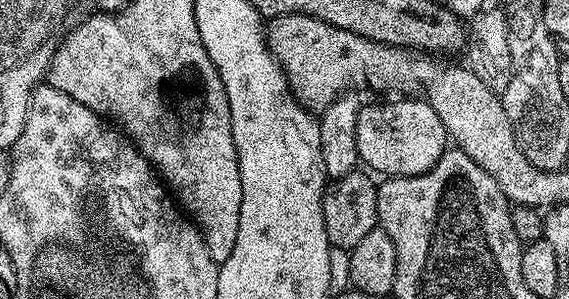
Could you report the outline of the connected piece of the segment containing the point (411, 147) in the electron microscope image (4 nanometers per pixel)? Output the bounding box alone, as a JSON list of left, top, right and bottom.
[355,98,447,177]

